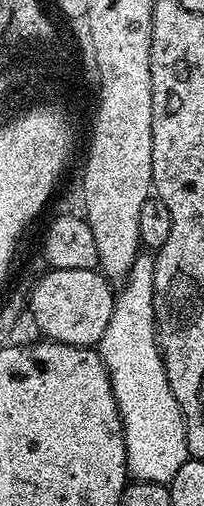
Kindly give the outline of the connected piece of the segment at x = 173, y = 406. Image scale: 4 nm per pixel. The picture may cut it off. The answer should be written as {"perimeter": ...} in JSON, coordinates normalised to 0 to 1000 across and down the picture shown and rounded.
{"perimeter":[[[686,504],[662,510],[652,528],[598,557],[603,573],[578,573],[515,662],[495,662],[475,696],[525,729],[544,753],[544,771],[583,806],[583,824],[603,832],[603,874],[623,893],[623,931],[657,949],[725,951],[775,958],[819,958],[887,931],[917,909],[917,846],[897,840],[897,814],[828,765],[828,753],[799,725],[799,702],[760,680],[760,609],[750,607],[750,528],[760,510]]]}

